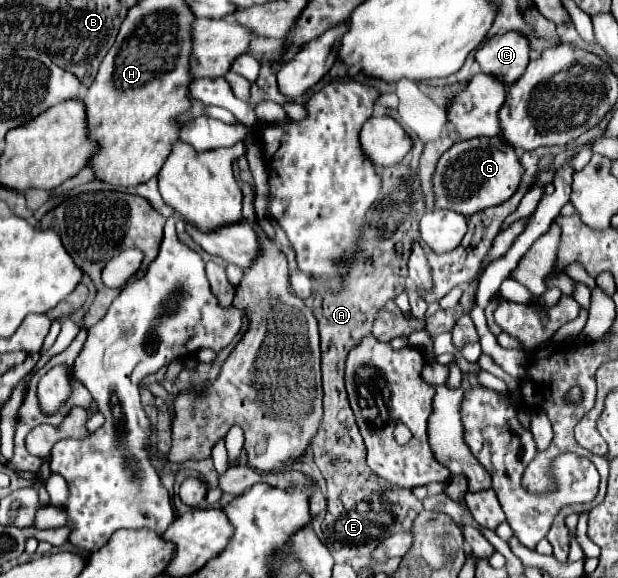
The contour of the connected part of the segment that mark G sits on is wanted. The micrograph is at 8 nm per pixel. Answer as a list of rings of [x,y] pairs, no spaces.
[[[500,136],[456,142],[450,150],[442,154],[432,174],[434,206],[438,210],[454,210],[462,216],[472,216],[478,210],[508,200],[516,192],[520,184],[520,176],[522,176],[522,166],[518,162],[518,156],[510,146],[502,142]]]

